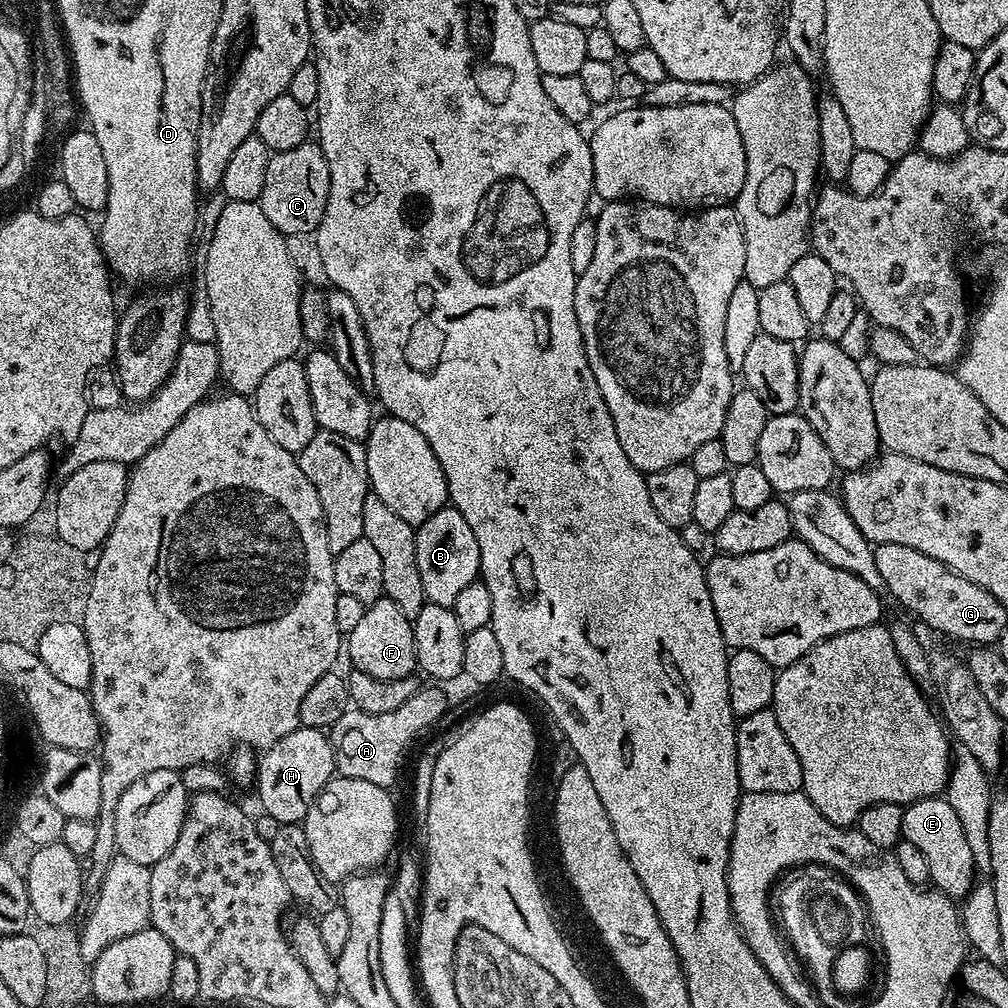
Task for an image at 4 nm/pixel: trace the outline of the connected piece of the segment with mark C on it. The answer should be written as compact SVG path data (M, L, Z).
M306 142L302 146L294 146L294 150L282 150L271 153L266 166L266 183L262 185L259 206L262 214L270 218L270 222L285 238L292 236L311 237L322 222L322 214L326 214L326 202L330 194L330 166L326 162L326 154L319 143Z

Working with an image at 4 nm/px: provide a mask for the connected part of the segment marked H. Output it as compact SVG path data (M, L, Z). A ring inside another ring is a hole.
M298 727L290 734L286 734L286 738L274 742L274 746L263 749L256 765L254 785L256 784L256 792L260 795L260 804L270 819L276 820L277 825L299 824L306 818L314 798L328 785L335 772L336 763L331 739L321 729Z

